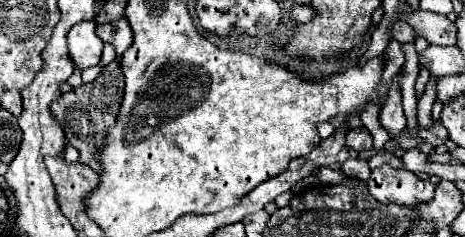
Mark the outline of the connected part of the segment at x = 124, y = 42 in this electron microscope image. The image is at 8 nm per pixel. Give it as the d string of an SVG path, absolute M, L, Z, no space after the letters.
M118 19L116 23L100 23L96 25L96 35L110 43L116 49L116 55L124 55L124 51L132 45L132 29L128 27L128 19Z

